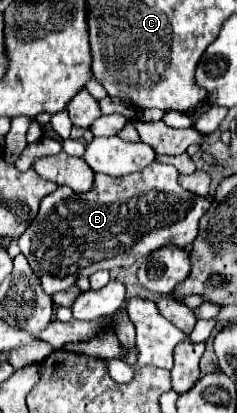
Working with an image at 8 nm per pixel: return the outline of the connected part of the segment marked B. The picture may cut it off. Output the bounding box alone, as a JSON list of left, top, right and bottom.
[18,161,210,295]

